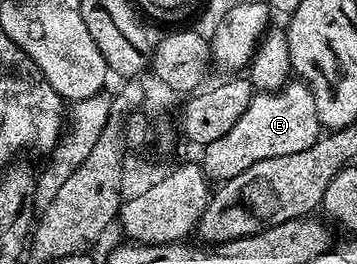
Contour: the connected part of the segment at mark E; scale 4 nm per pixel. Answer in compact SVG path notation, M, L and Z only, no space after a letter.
M291 79L274 93L255 92L252 103L248 103L248 111L240 115L232 131L228 131L228 135L220 135L216 143L208 143L201 150L202 171L211 182L227 181L252 167L252 163L260 163L260 159L308 151L308 147L317 143L323 129L316 111L316 99L312 99L309 85L305 85L301 79Z

